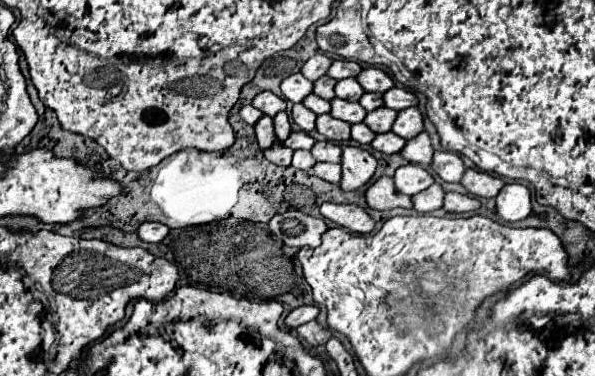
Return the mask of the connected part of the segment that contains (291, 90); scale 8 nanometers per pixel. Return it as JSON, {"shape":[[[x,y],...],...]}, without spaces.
{"shape":[[[290,74],[282,84],[282,94],[290,102],[302,102],[306,96],[310,96],[314,90],[314,84],[306,80],[302,74]]]}

